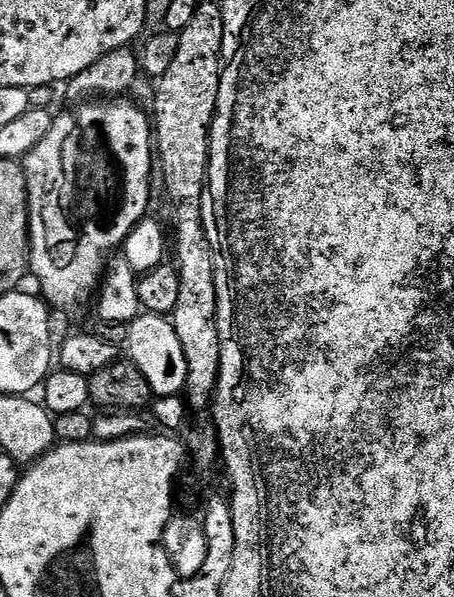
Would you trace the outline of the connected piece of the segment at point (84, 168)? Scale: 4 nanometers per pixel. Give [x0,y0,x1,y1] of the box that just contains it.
[24,100,156,311]

